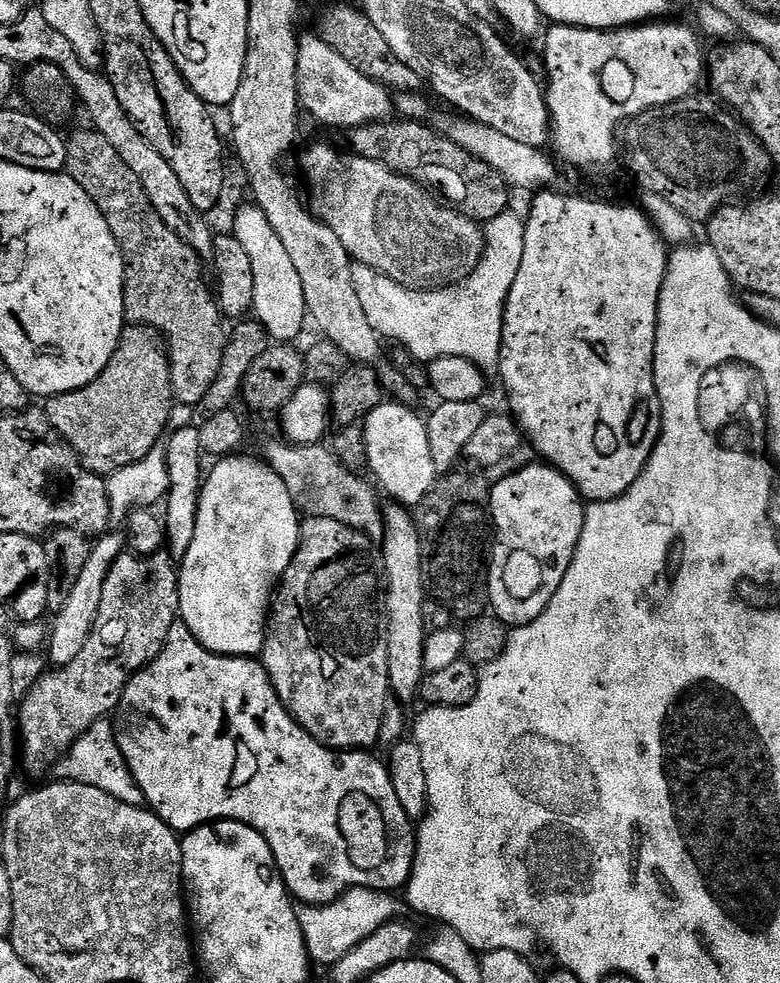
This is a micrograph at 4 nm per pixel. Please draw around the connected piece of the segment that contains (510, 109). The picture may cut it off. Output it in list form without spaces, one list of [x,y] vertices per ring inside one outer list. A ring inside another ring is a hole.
[[[486,22],[478,27],[478,35],[482,42],[480,48],[474,48],[474,68],[434,68],[434,74],[428,74],[423,83],[432,87],[442,99],[457,108],[457,113],[471,118],[475,123],[485,124],[500,132],[506,138],[514,138],[514,142],[525,144],[530,150],[540,150],[550,140],[550,117],[548,101],[541,81],[540,84],[529,68],[498,38],[495,30]]]

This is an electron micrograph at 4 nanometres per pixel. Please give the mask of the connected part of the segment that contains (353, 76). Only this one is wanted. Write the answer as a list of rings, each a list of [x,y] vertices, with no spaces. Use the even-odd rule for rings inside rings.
[[[306,42],[299,45],[299,52],[297,54],[297,74],[296,78],[299,80],[299,87],[303,89],[299,93],[299,107],[304,112],[308,111],[314,119],[320,124],[329,124],[332,128],[345,128],[351,130],[353,128],[363,128],[365,124],[376,124],[383,121],[385,118],[394,112],[394,100],[390,95],[389,89],[380,81],[372,79],[371,76],[365,74],[356,64],[349,68],[344,74],[336,76],[340,64],[337,61],[338,53],[332,47],[325,43],[314,42],[314,44],[306,44]]]

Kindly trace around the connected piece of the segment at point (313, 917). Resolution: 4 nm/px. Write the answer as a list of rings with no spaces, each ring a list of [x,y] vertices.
[[[353,888],[337,895],[329,904],[304,906],[299,909],[300,930],[308,959],[313,965],[331,966],[354,950],[370,934],[382,926],[393,923],[392,899],[388,894],[374,892],[370,888]]]

